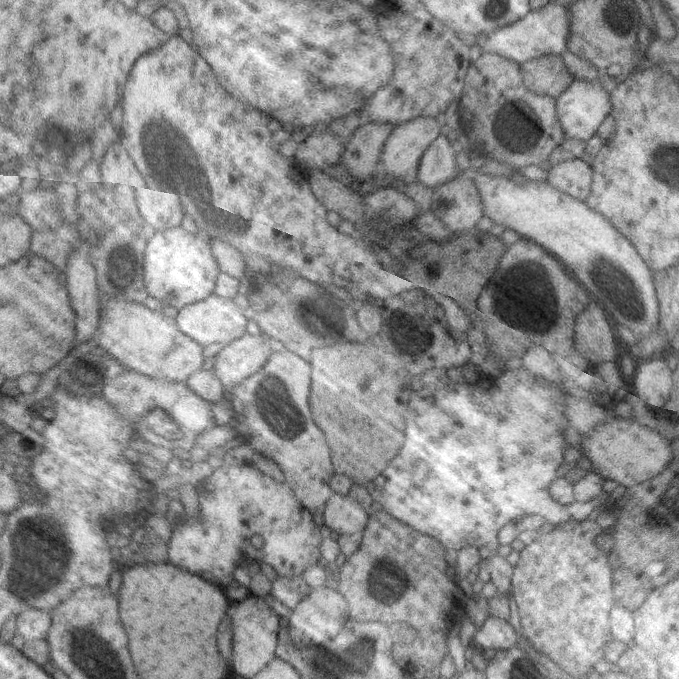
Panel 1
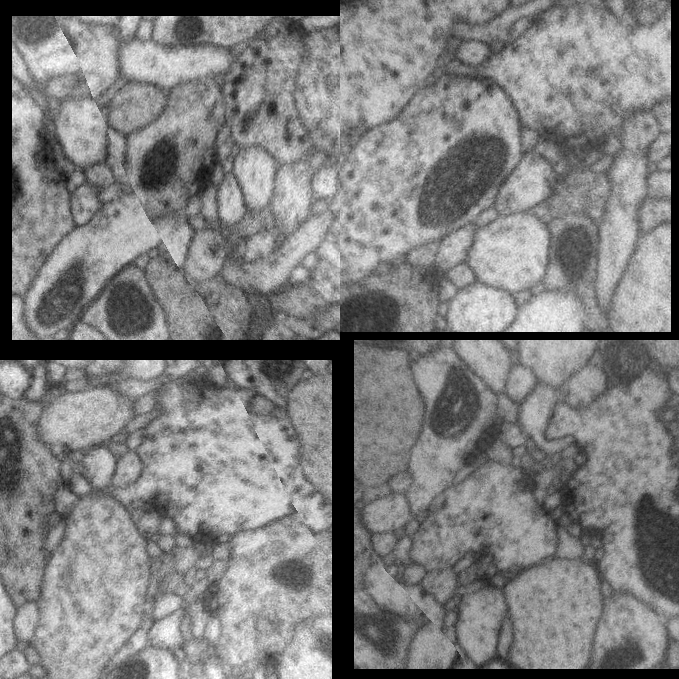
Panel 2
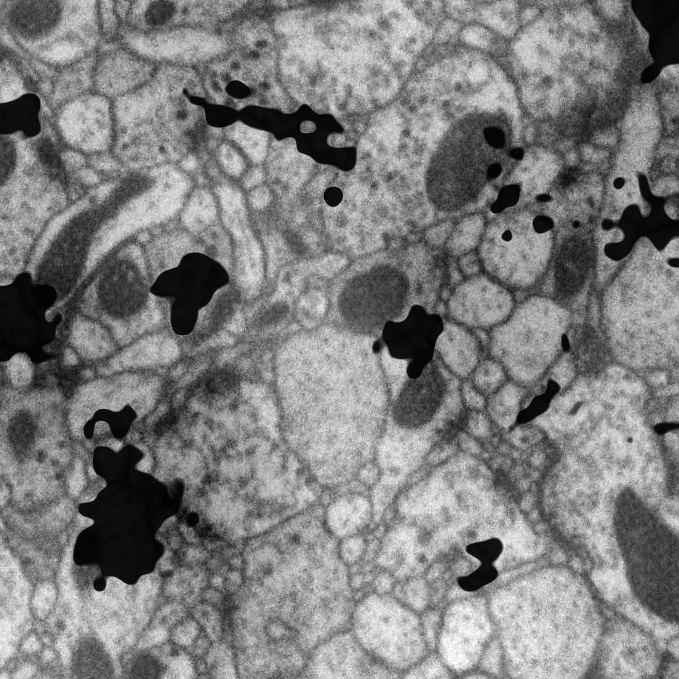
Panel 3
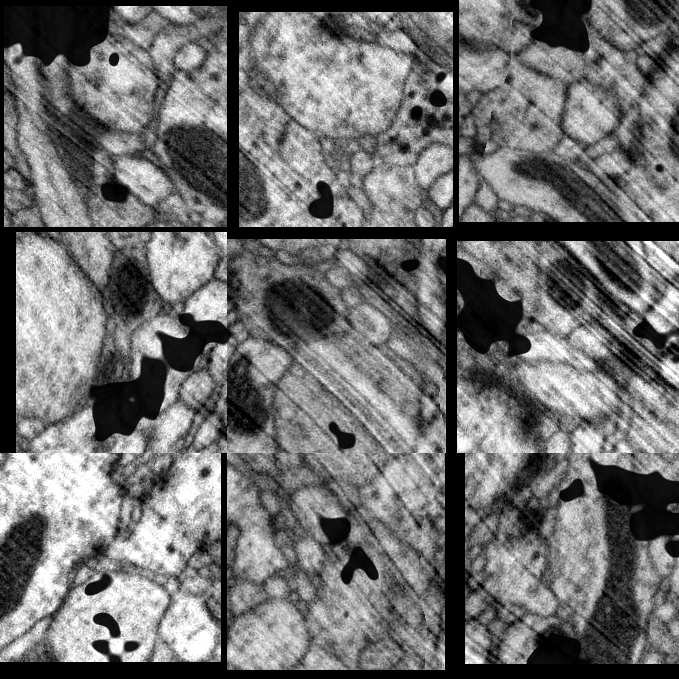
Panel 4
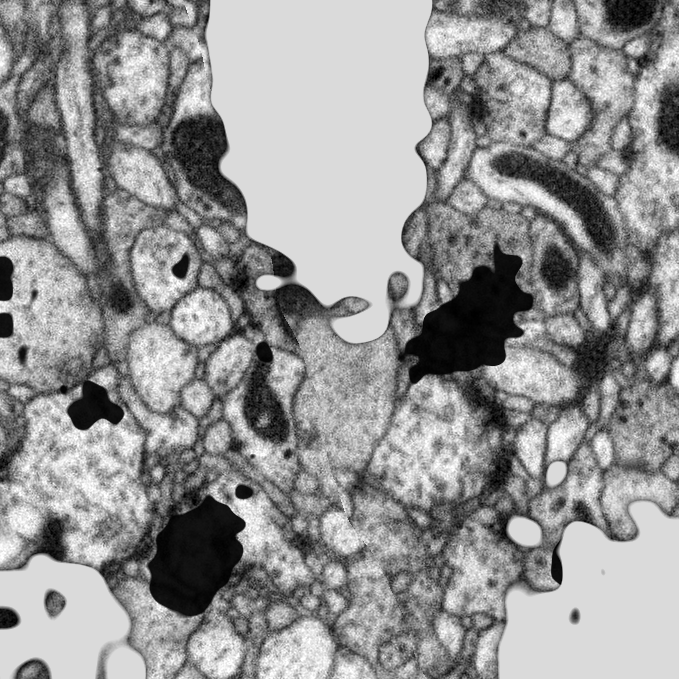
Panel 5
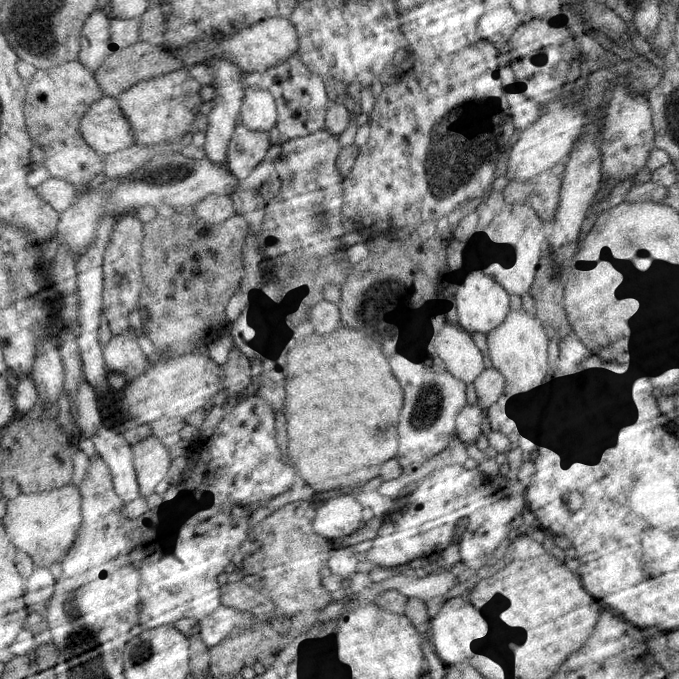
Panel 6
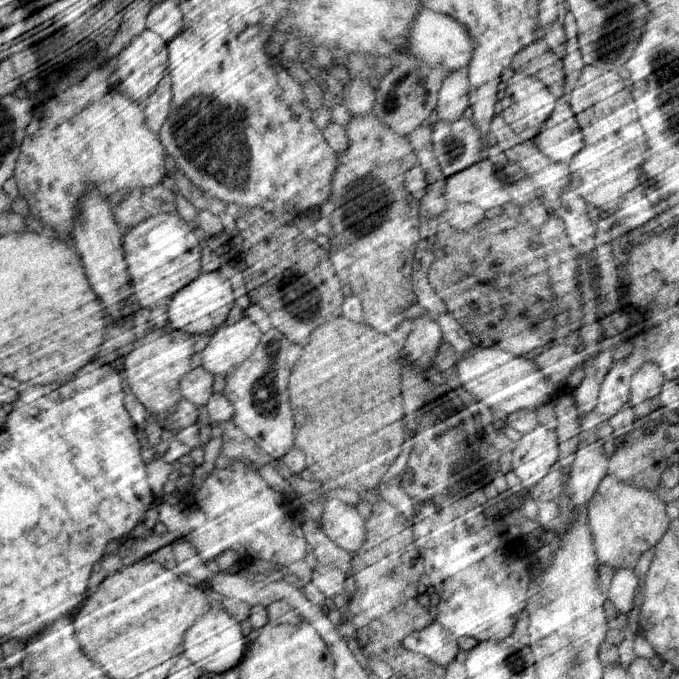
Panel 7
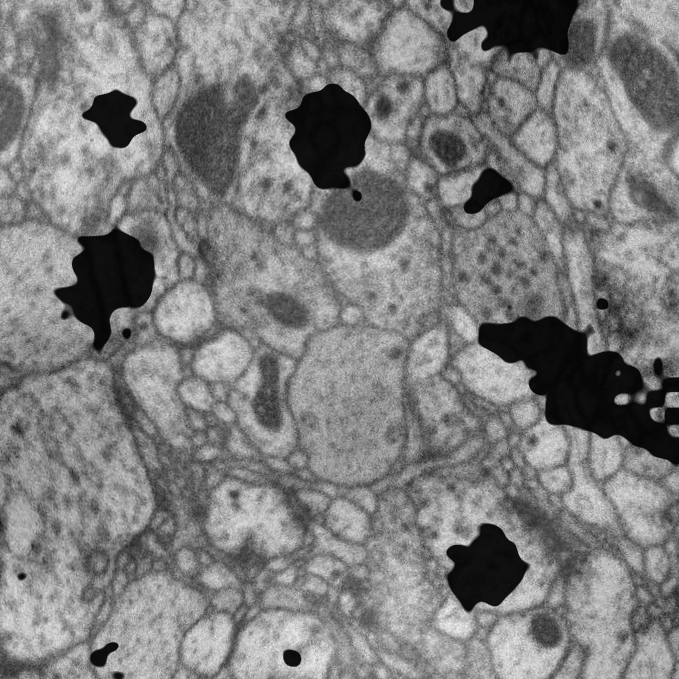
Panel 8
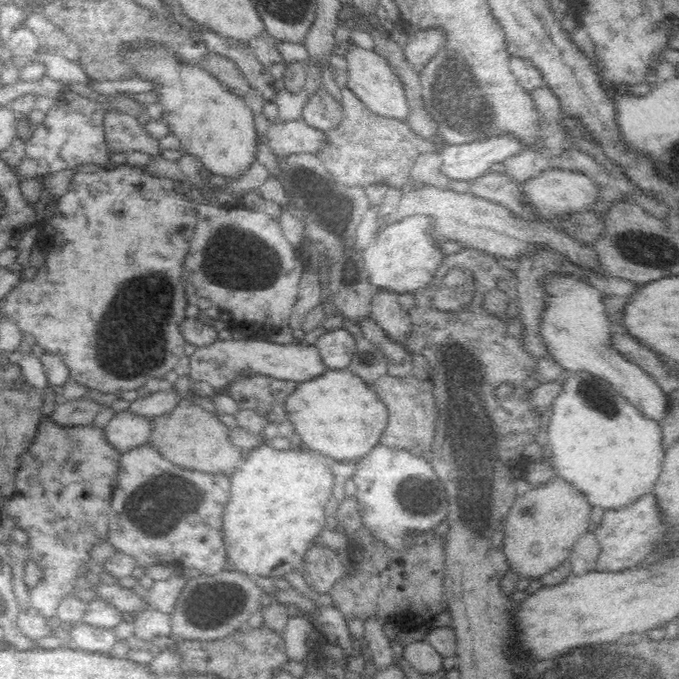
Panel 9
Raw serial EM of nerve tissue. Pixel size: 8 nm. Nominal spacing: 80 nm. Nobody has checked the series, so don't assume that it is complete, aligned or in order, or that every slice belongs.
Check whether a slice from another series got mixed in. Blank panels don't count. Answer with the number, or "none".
9

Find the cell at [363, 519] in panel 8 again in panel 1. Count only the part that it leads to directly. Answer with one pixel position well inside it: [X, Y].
[342, 513]

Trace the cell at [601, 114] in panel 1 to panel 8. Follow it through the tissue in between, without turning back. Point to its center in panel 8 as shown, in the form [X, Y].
[536, 142]

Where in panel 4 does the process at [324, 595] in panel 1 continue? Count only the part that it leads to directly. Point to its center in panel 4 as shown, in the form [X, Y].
[262, 647]

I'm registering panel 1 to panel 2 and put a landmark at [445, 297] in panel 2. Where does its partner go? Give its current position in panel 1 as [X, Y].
[240, 302]

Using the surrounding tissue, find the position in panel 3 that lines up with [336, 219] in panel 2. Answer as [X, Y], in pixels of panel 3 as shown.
[334, 178]

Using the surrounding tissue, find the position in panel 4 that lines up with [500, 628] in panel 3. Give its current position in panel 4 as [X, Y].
[155, 627]

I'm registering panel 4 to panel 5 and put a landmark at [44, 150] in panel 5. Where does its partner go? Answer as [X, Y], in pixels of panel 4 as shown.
[37, 151]

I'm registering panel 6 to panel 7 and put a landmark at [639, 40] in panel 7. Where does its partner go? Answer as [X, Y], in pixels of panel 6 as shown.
[12, 38]

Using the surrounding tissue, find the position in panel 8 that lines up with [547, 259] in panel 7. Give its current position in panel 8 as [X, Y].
[546, 257]

